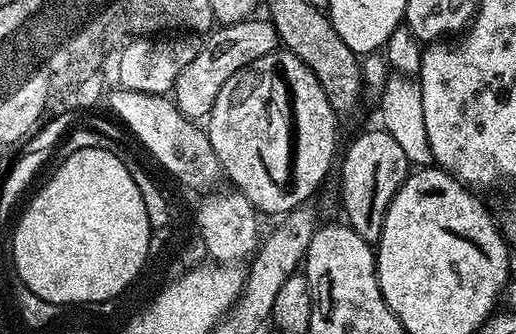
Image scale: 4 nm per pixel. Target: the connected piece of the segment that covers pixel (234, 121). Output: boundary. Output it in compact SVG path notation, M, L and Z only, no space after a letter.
M277 50L272 53L266 54L265 57L258 58L252 64L245 65L244 68L238 70L224 86L219 90L217 100L213 104L212 111L208 113L206 117L206 131L210 138L210 146L214 146L214 154L218 154L220 159L220 167L223 175L228 176L233 180L235 187L241 194L247 198L249 204L253 204L261 213L264 212L277 212L277 214L283 214L294 210L299 204L307 204L313 199L312 195L316 192L316 187L324 180L324 175L328 171L333 171L334 161L336 156L336 128L335 124L338 121L338 115L335 110L330 106L330 102L326 98L326 94L323 93L323 88L318 82L318 78L315 74L296 57L292 52L287 50Z

